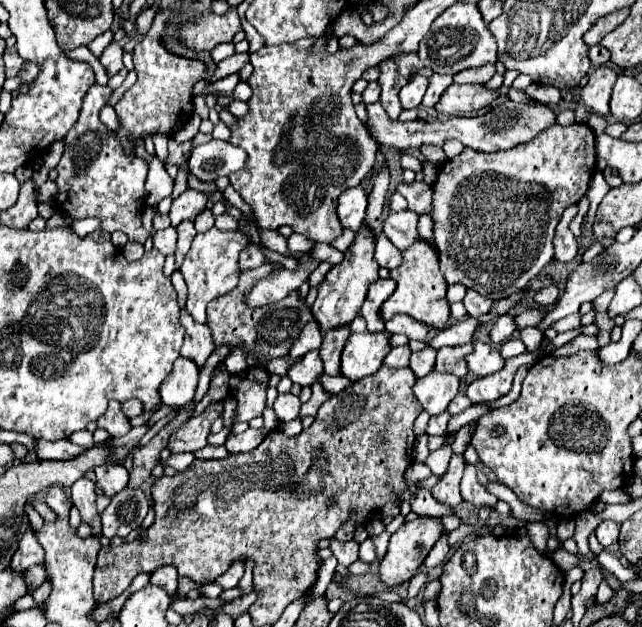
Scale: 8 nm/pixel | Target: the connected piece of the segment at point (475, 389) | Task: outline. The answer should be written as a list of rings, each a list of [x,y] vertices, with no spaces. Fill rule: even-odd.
[[[520,354],[516,358],[508,358],[506,360],[506,366],[492,374],[492,376],[486,376],[486,378],[476,378],[474,382],[470,382],[468,390],[466,390],[466,396],[478,404],[478,402],[494,402],[498,400],[500,396],[504,396],[510,386],[512,386],[512,380],[514,380],[514,374],[520,366],[524,366],[524,362],[536,362],[540,358],[540,354]]]

